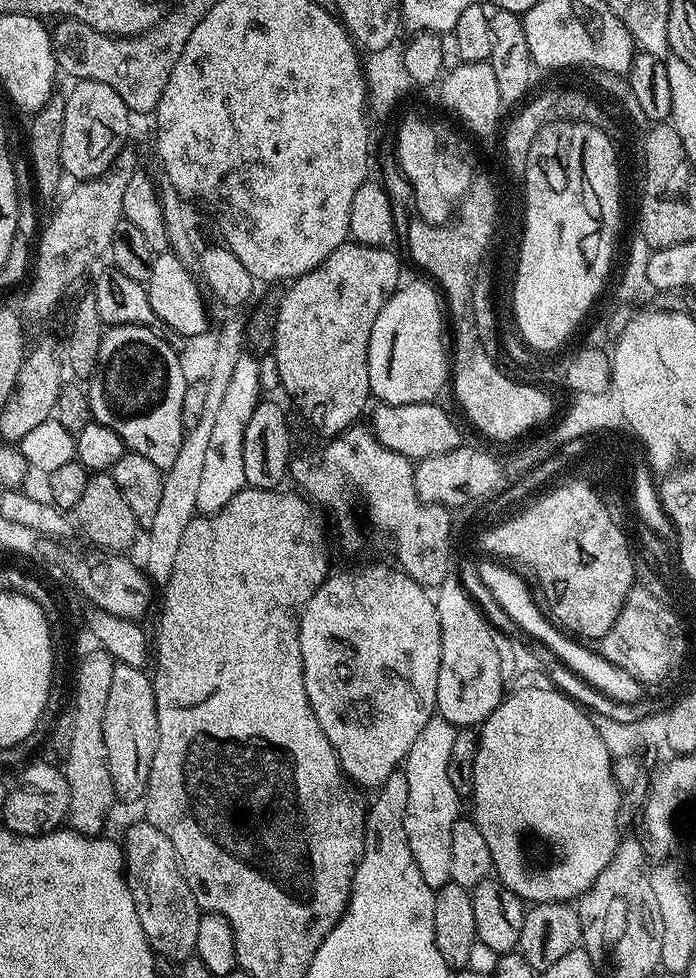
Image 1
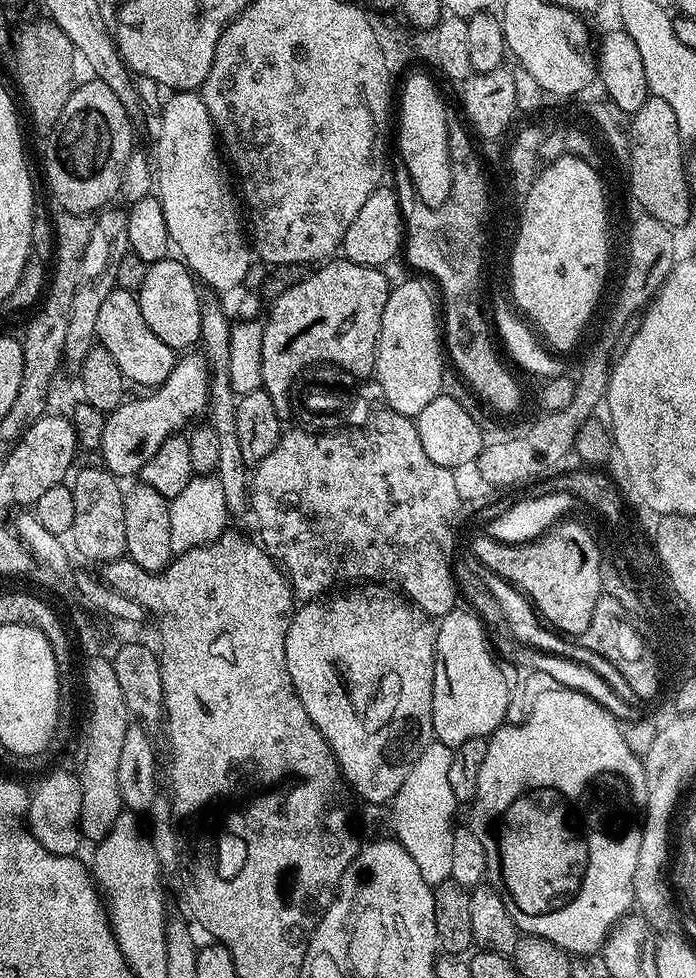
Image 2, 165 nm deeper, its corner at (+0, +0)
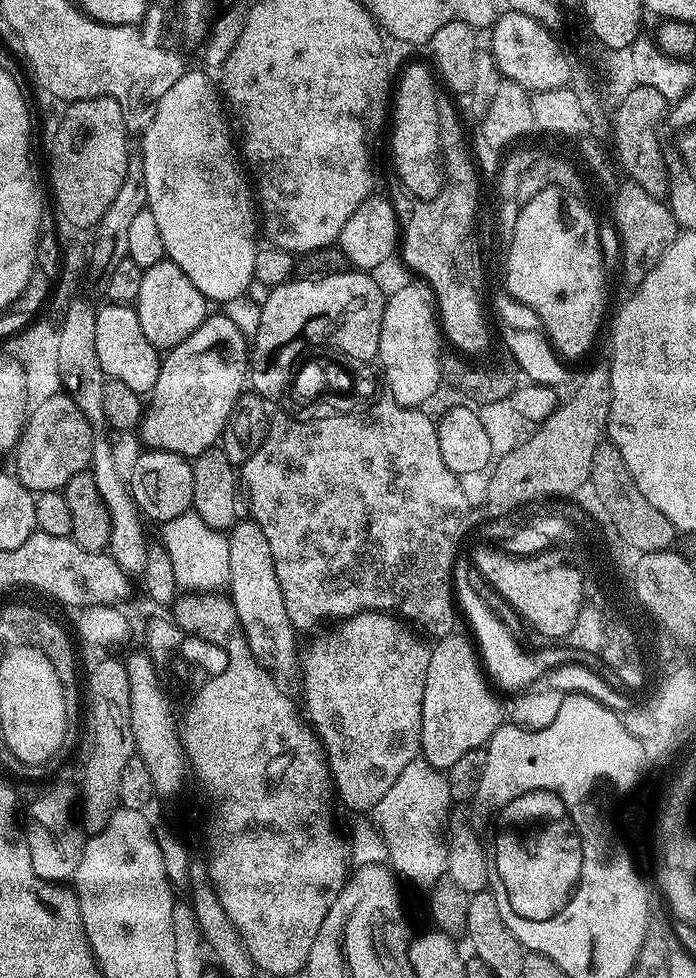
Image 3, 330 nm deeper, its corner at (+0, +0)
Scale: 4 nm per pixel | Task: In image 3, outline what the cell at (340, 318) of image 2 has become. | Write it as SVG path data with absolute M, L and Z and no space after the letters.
M349 270L317 280L293 278L273 288L270 298L261 304L263 319L250 344L251 391L269 402L283 397L288 385L286 374L293 362L288 348L292 347L335 348L357 362L375 361L380 354L386 292L368 276L371 275L364 270Z

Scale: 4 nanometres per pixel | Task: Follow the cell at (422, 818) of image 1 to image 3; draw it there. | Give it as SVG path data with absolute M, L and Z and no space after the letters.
M423 758L414 759L374 809L374 823L389 848L391 867L412 884L431 886L448 871L446 825L453 805L452 788L444 776Z

